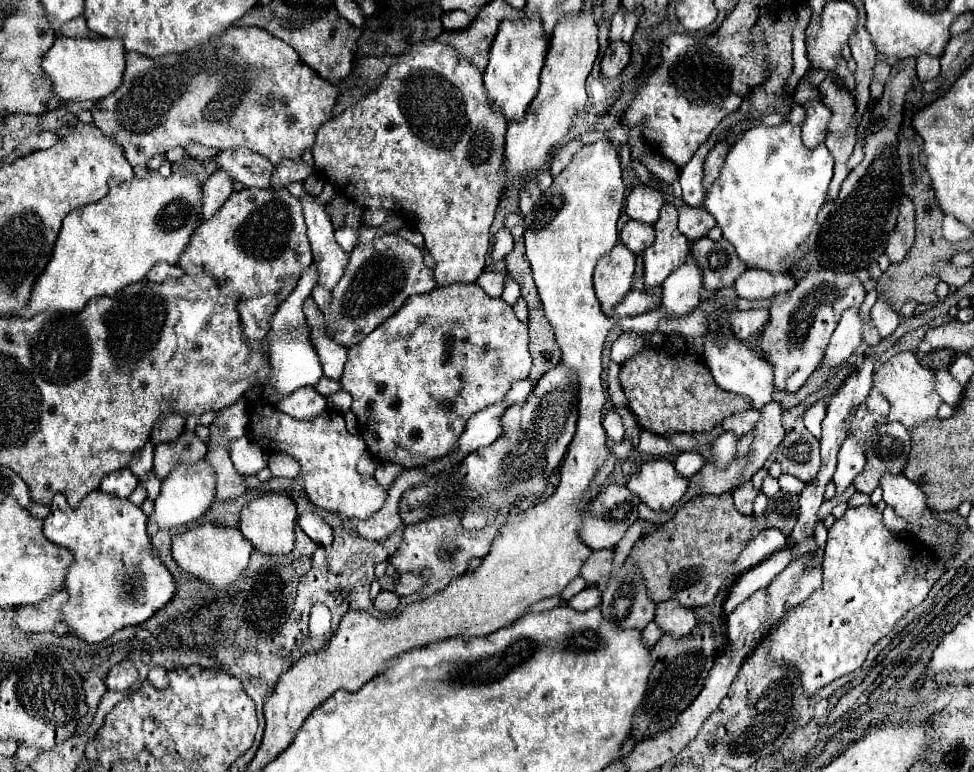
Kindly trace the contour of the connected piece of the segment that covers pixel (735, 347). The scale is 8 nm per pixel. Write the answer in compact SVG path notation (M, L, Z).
M705 336L705 352L703 352L705 364L709 366L711 376L715 378L717 386L725 392L733 392L737 396L743 396L751 402L753 410L763 408L767 402L771 402L773 394L773 372L771 366L753 350L745 348L735 336Z

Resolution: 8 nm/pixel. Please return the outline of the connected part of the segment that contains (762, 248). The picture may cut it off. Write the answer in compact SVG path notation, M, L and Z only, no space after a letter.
M783 122L777 126L759 124L747 130L729 150L719 178L711 186L711 192L705 198L705 208L715 216L717 226L723 230L723 238L729 240L739 258L751 268L763 268L771 272L783 270L783 260L795 254L799 246L809 238L817 228L817 214L825 204L827 186L831 182L834 159L831 152L819 144L807 148L801 142L801 132L797 124Z

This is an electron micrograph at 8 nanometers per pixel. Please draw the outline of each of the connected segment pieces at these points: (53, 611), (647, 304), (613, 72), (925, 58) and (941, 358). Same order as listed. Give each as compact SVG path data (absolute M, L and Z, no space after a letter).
M59 590L49 598L41 600L39 604L17 608L15 628L19 628L25 636L53 630L53 626L59 622L59 608L65 600L67 600L67 592Z
M631 290L613 310L611 318L619 320L619 318L625 318L625 316L639 316L639 314L645 314L649 310L653 310L655 304L653 304L653 296L645 294L645 292L637 292L637 290Z
M623 40L611 42L603 60L601 60L601 74L603 76L617 76L627 66L629 58L631 58L631 48L627 42L623 42Z
M919 54L915 58L915 70L917 70L917 76L921 82L927 82L927 80L933 80L937 74L939 74L939 58L937 56L929 56L929 54Z
M935 350L935 352L929 352L927 356L923 356L921 364L931 368L931 370L943 370L943 368L949 368L953 360L955 360L955 352L951 352L951 350Z

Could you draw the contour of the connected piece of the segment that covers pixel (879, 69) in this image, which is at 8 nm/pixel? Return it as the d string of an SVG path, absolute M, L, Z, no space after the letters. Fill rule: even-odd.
M877 62L873 68L873 80L879 80L881 84L885 84L889 78L889 72L891 72L891 66L887 62Z

